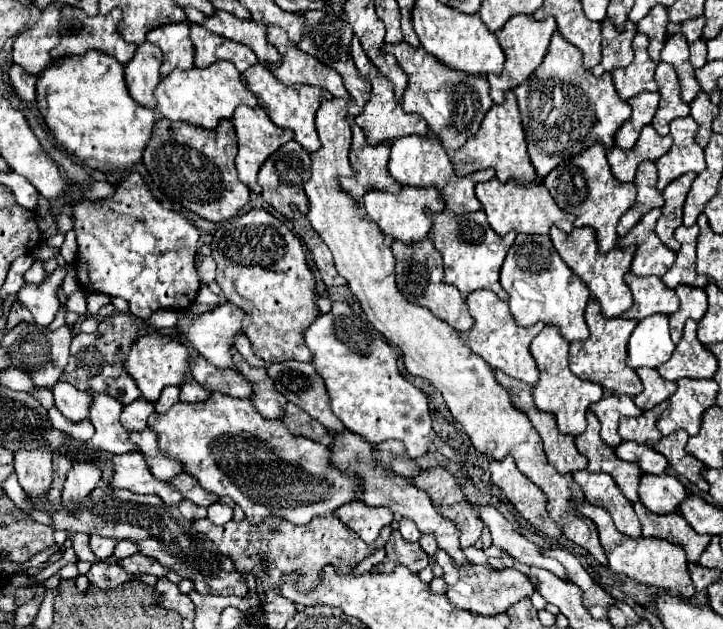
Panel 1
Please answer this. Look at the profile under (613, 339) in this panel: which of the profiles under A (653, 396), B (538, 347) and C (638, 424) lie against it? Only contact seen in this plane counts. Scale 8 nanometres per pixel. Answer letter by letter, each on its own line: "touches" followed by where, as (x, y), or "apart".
A: touches (640, 382)
B: touches (578, 376)
C: apart

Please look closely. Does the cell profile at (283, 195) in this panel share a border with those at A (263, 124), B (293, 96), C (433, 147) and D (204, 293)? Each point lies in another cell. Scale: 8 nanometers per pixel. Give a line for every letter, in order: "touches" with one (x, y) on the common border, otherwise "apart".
A: touches (264, 163)
B: touches (302, 146)
C: apart
D: apart

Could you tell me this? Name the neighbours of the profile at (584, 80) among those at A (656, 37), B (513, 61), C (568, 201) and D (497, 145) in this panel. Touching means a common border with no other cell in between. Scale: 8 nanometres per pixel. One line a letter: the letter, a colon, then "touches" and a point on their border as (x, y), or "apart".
A: apart
B: touches (541, 62)
C: touches (576, 155)
D: touches (525, 136)

